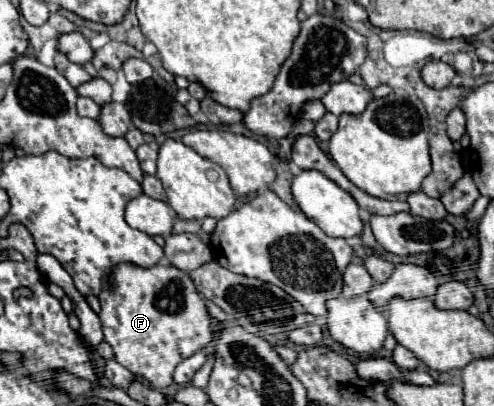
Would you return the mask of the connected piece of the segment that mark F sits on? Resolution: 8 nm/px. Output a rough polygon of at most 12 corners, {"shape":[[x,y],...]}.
{"shape":[[176,266],[114,268],[100,322],[116,362],[154,388],[212,342]]}

